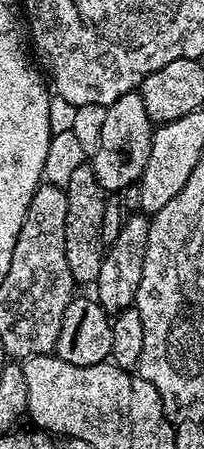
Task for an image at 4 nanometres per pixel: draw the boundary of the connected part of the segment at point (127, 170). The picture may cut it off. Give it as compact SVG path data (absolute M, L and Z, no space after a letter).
M135 90L116 98L106 109L104 114L104 131L100 134L100 146L96 146L96 154L92 158L94 176L105 188L107 193L114 194L121 188L137 185L138 180L144 174L144 166L148 166L148 150L152 135L152 121L148 110L144 110L141 91Z

